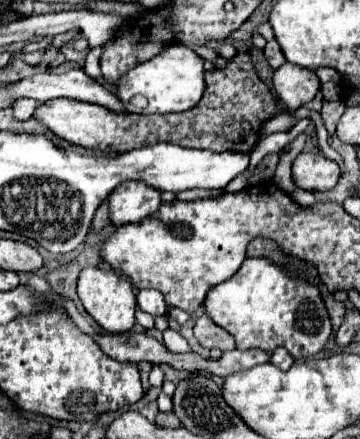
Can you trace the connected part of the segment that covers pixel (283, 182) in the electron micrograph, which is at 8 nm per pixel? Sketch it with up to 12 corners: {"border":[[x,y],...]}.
{"border":[[304,133],[296,137],[288,153],[282,153],[274,183],[294,193],[292,163],[304,147]]}

